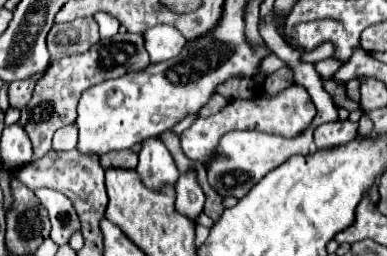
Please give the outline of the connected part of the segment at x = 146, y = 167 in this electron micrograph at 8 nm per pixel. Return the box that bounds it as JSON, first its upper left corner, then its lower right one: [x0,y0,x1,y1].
[136,138,180,190]

